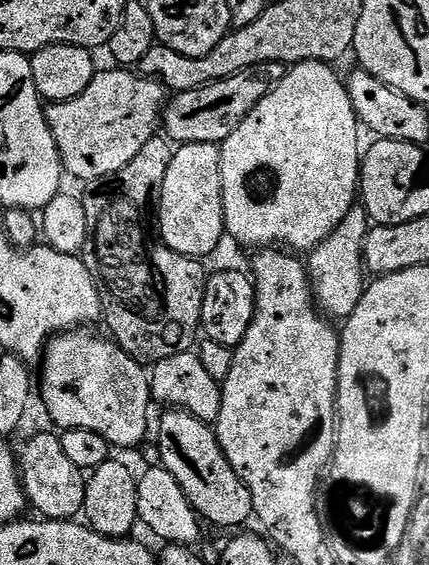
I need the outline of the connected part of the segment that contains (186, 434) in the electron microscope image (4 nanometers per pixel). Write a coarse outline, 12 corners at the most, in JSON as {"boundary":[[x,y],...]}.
{"boundary":[[171,408],[161,466],[200,519],[252,521],[253,496],[214,429]]}

